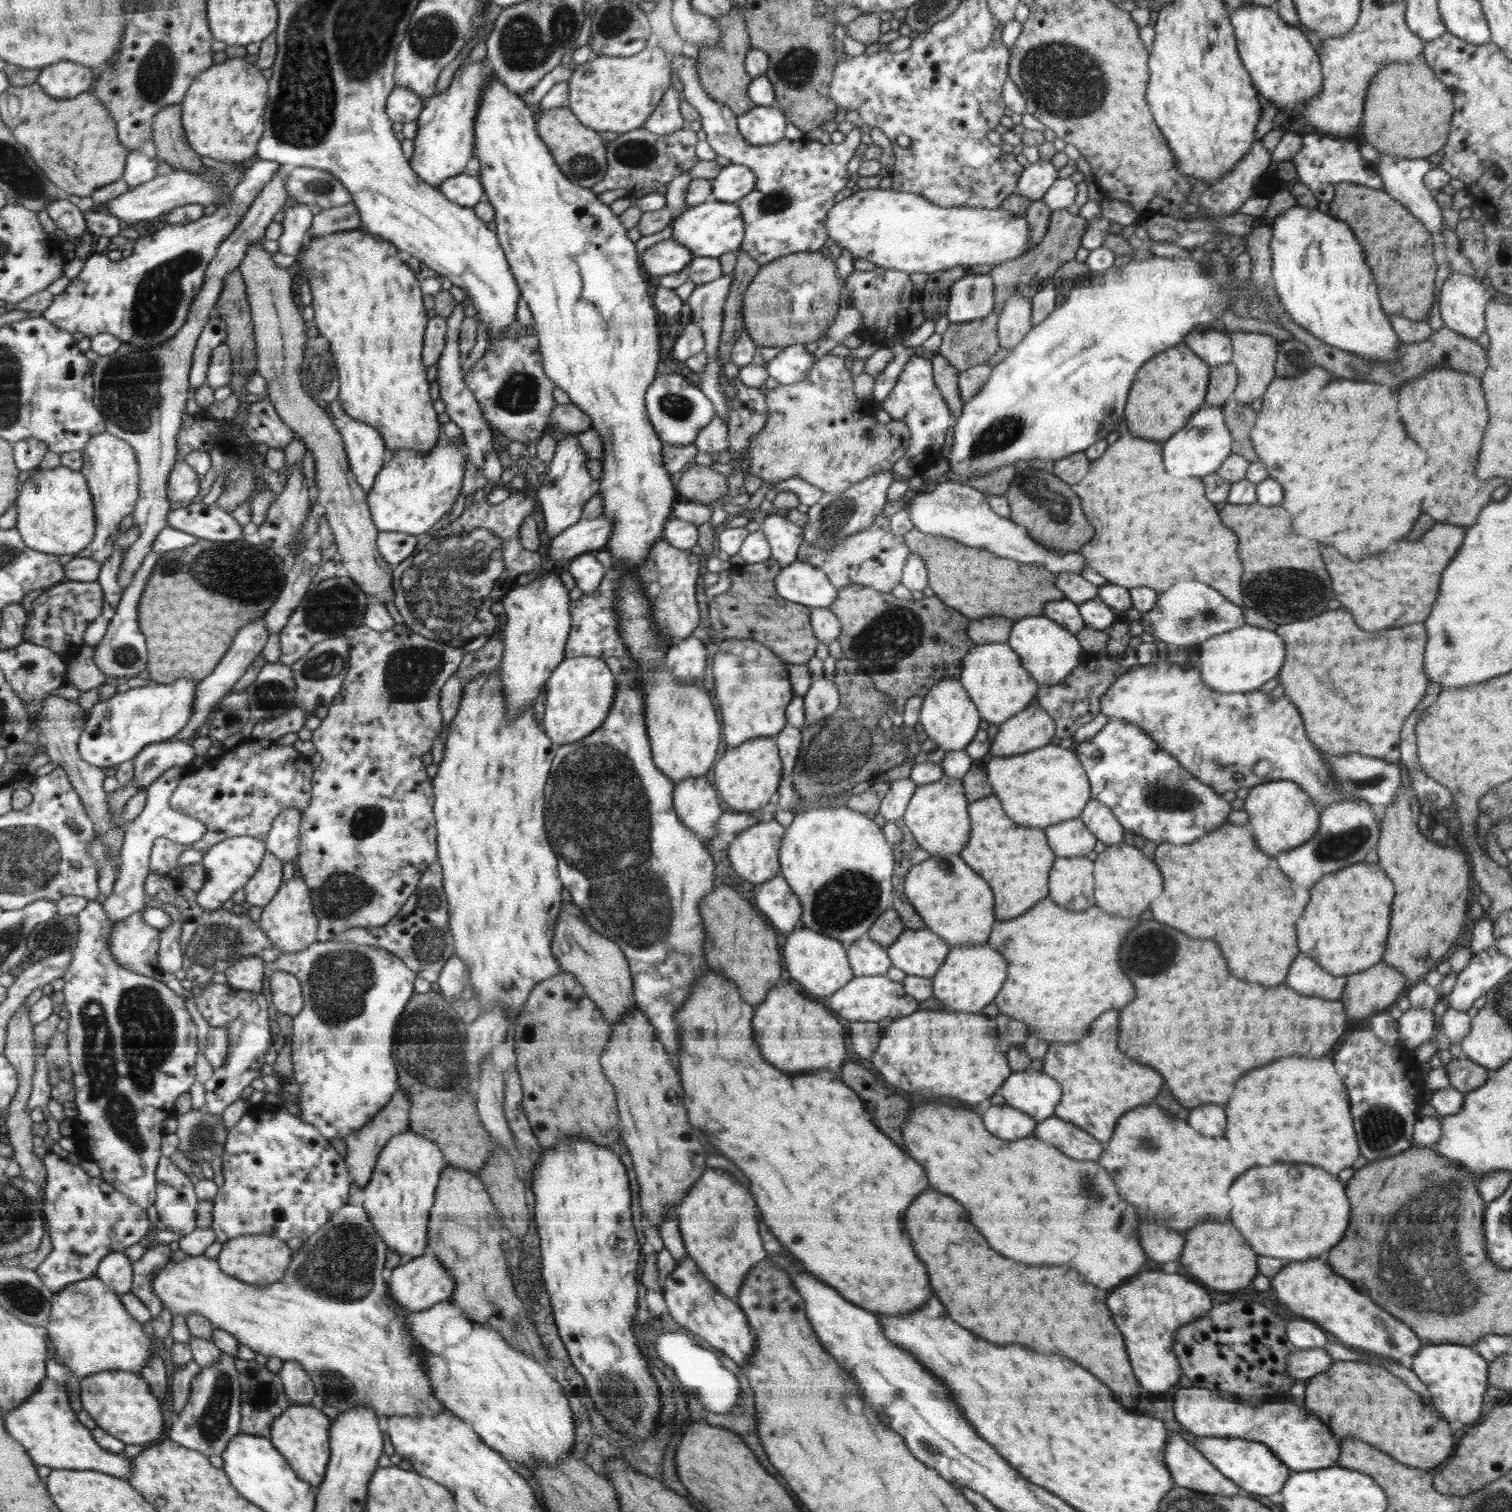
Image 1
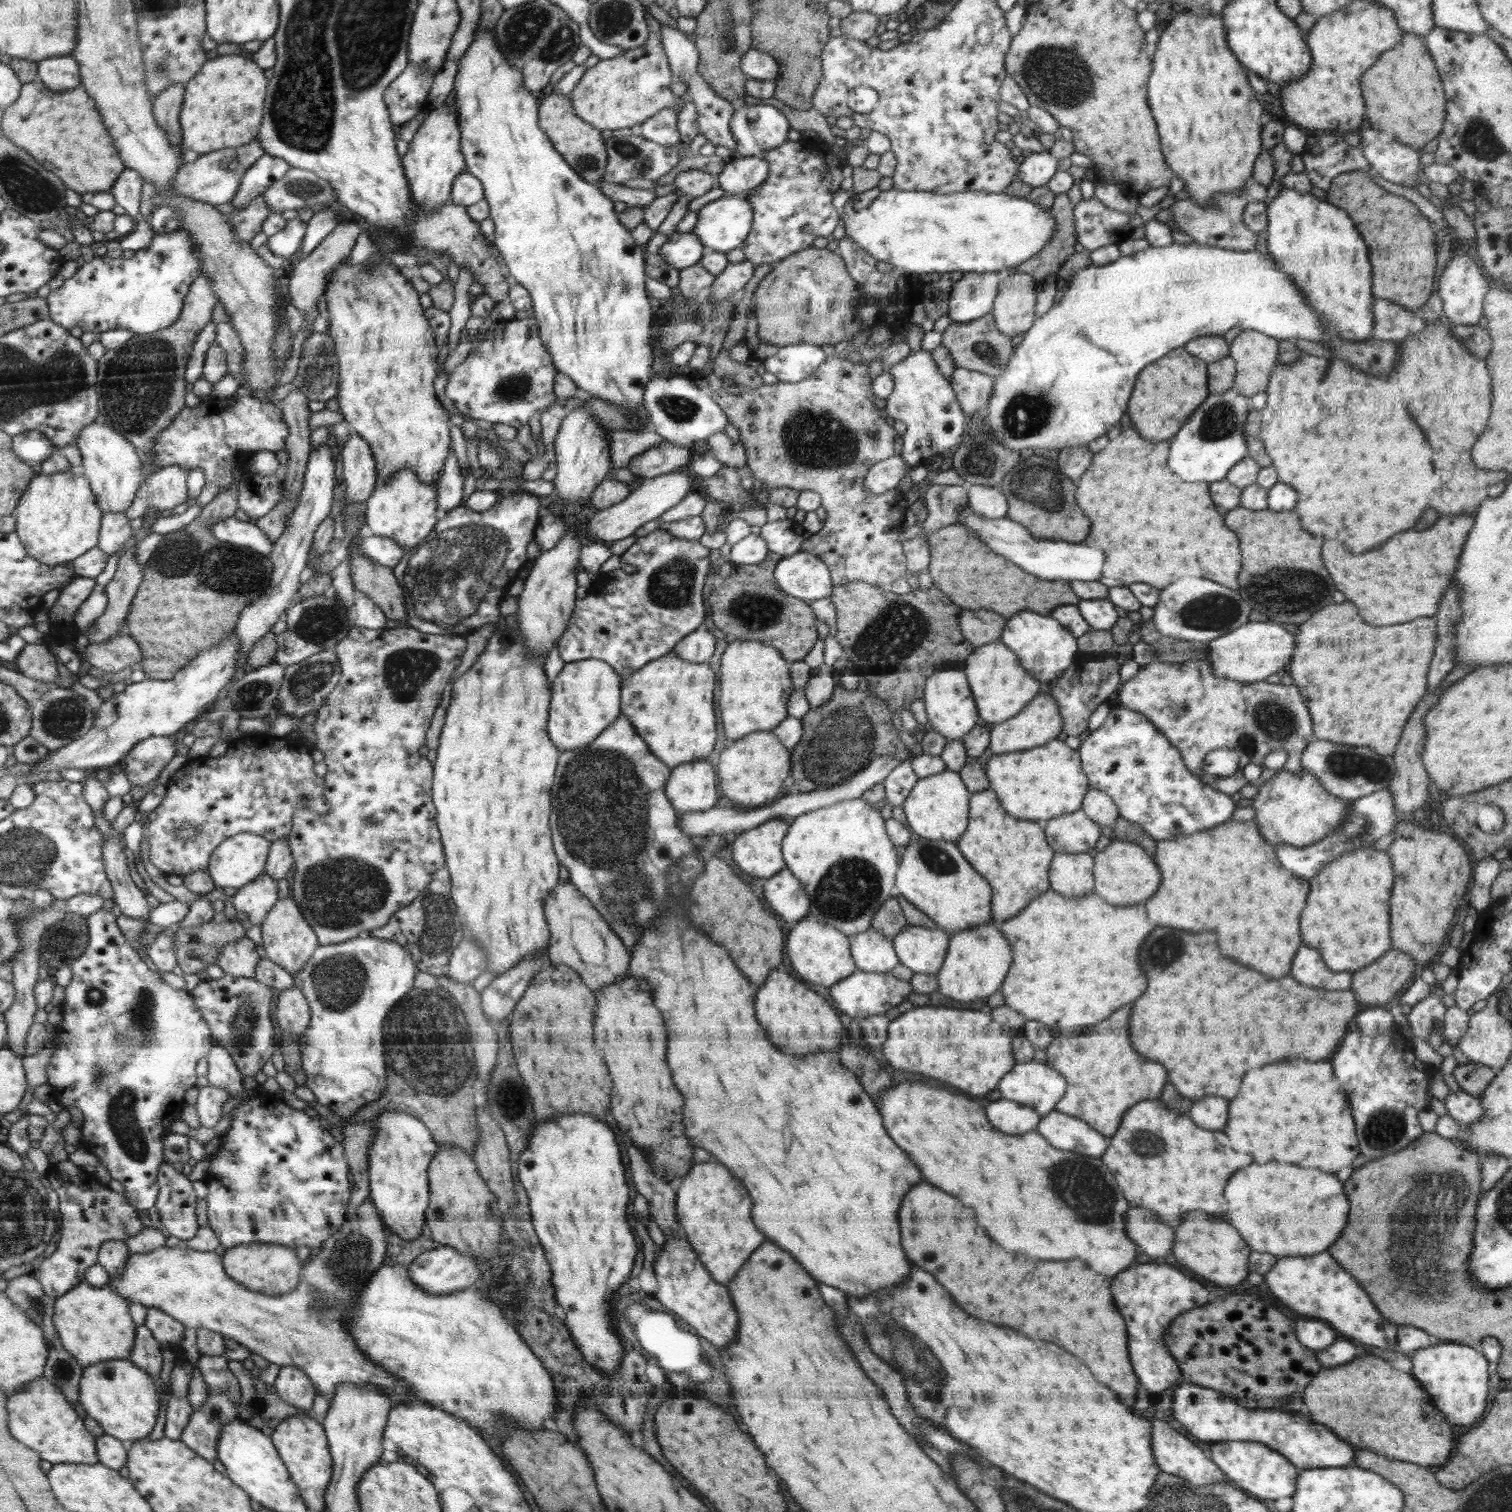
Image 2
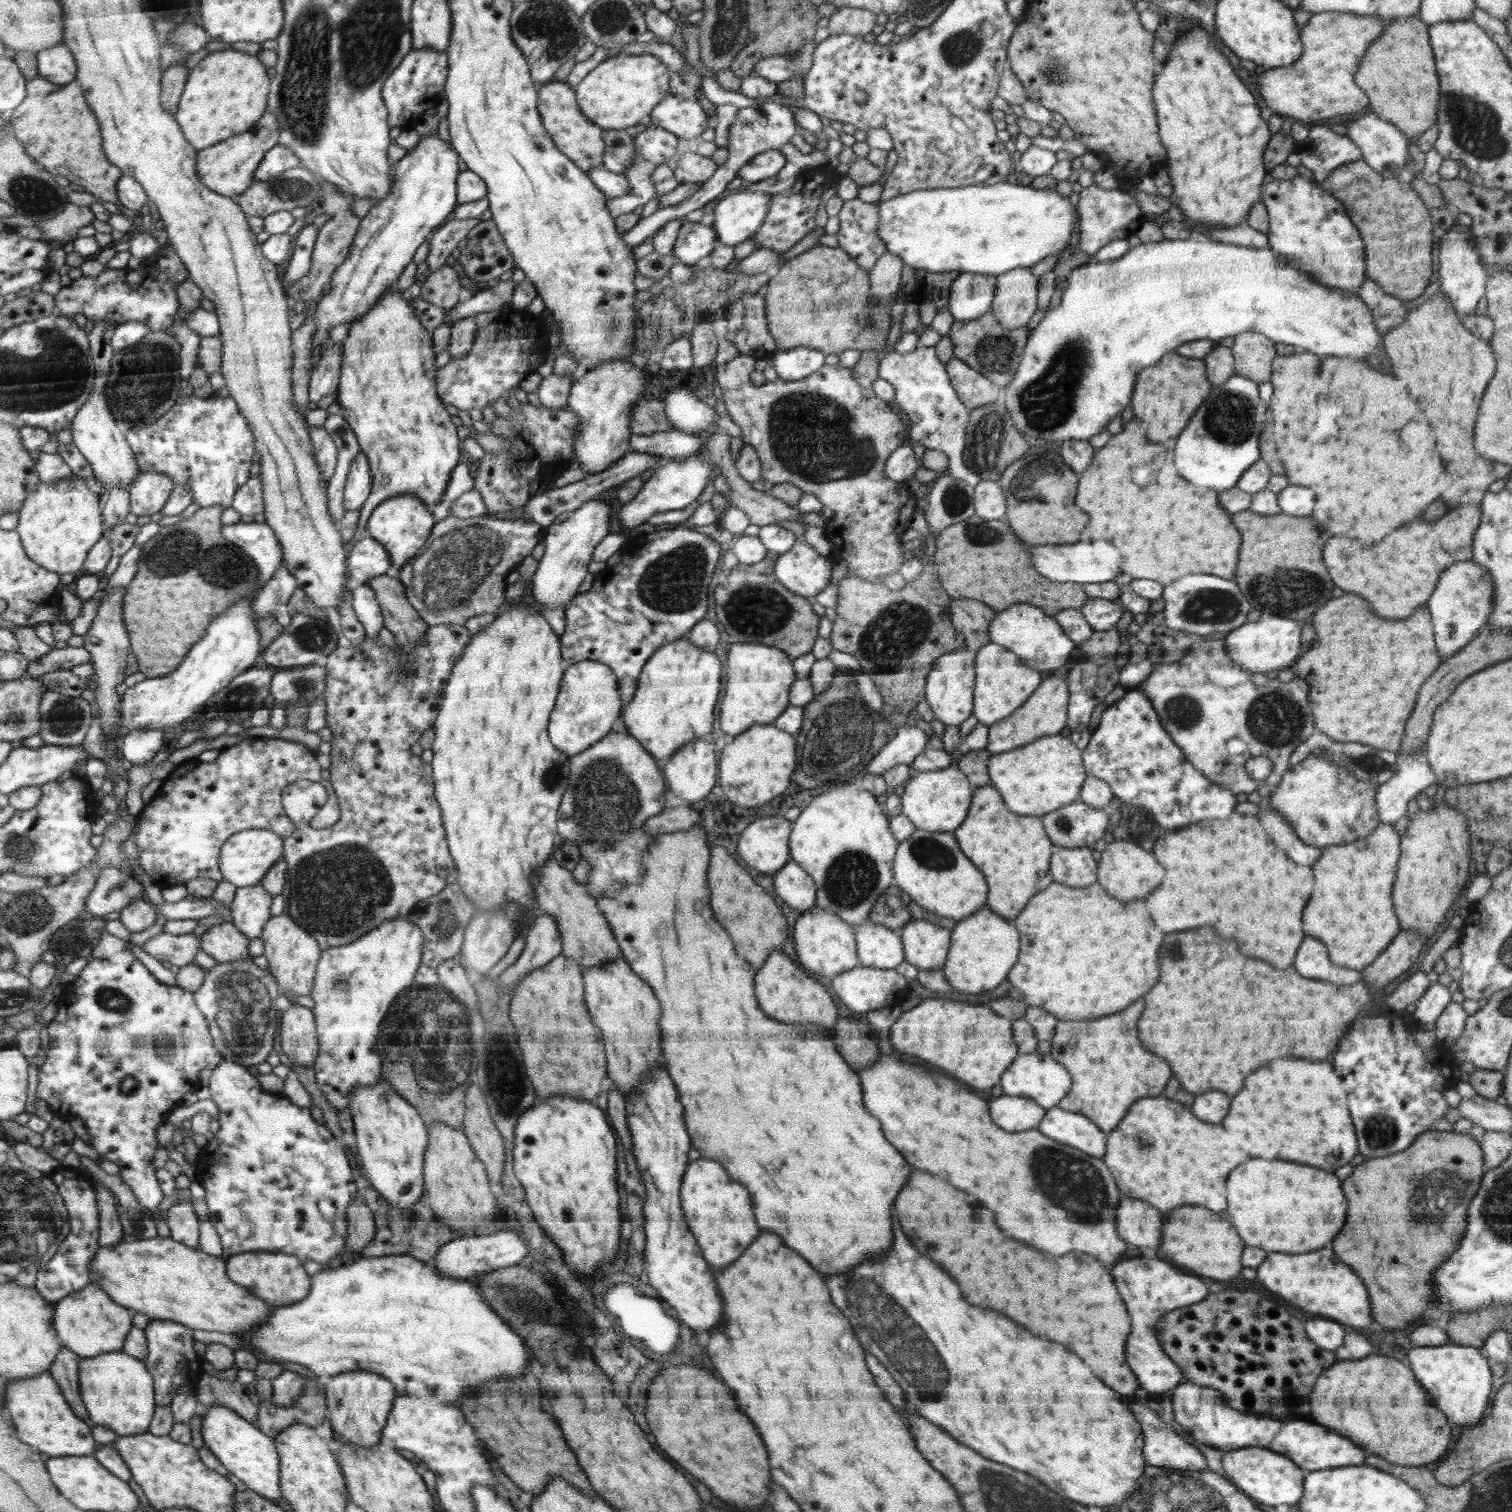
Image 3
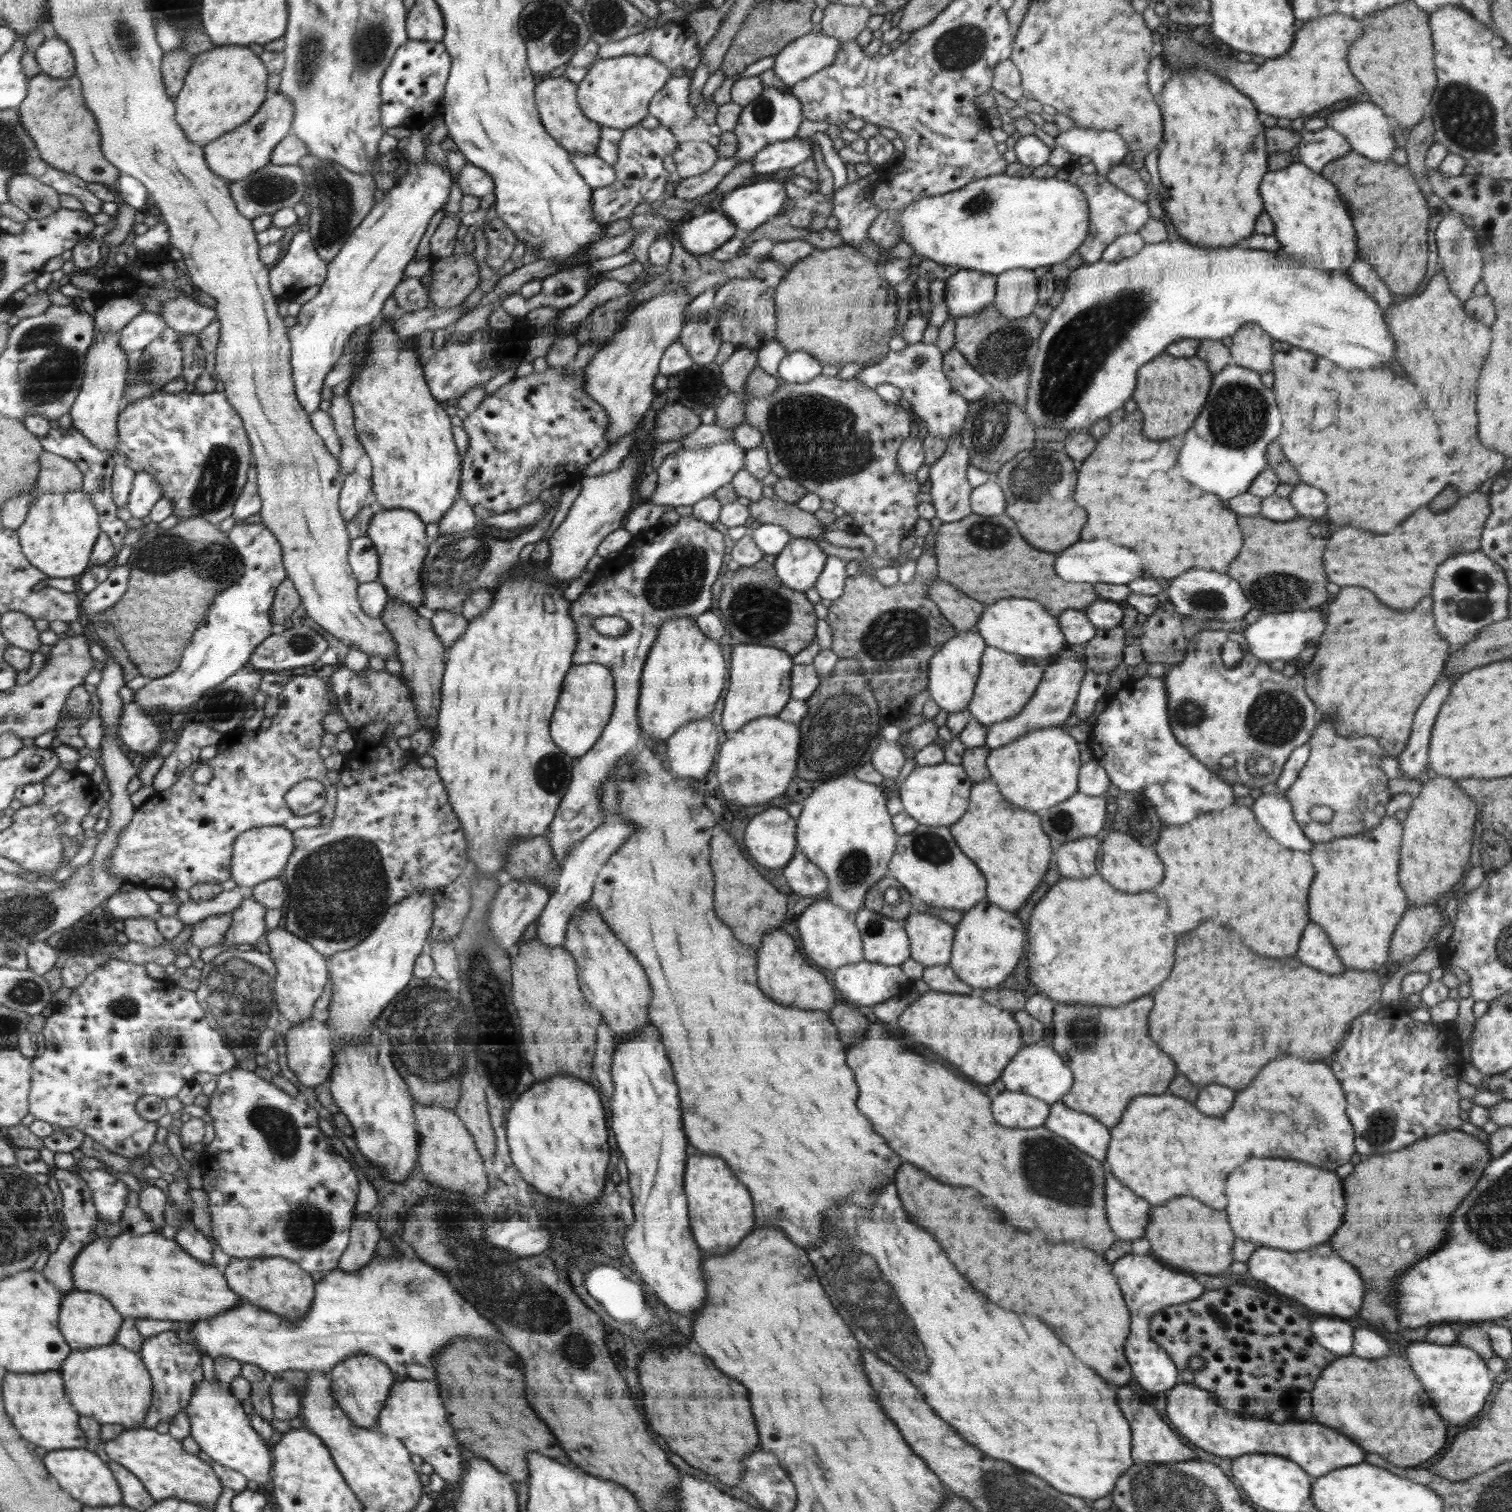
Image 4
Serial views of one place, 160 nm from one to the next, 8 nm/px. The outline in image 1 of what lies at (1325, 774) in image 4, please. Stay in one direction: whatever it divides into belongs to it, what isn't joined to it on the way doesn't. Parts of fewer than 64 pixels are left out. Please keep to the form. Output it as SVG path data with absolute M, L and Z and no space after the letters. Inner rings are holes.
M1280 778L1251 787L1244 800L1244 810L1249 816L1253 838L1258 848L1268 856L1278 856L1288 849L1296 848L1312 838L1318 830L1323 805L1314 803L1295 782Z

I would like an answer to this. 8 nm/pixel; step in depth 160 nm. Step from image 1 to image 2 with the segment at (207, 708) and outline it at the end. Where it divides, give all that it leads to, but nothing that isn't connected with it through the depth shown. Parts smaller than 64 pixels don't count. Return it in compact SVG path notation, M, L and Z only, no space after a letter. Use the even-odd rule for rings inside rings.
M331 441L323 443L320 447L312 449L305 470L304 484L297 502L296 510L289 518L284 532L275 540L274 551L269 558L274 563L274 572L271 576L271 585L264 591L263 597L259 597L251 606L246 607L240 614L238 625L235 627L236 635L243 644L243 653L240 654L239 666L244 666L252 646L256 645L264 635L271 632L274 624L283 619L286 614L286 606L291 603L295 592L300 589L300 574L307 566L307 557L310 556L311 545L315 538L316 529L331 513L332 492L334 492L334 464L336 447Z

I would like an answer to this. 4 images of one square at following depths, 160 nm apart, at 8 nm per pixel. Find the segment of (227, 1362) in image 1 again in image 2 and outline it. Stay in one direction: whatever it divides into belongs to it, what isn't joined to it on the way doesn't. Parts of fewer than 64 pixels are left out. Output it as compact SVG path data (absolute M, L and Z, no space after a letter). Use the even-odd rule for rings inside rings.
M223 1394L208 1395L181 1430L179 1439L211 1463L217 1459L221 1430L237 1418L237 1407Z

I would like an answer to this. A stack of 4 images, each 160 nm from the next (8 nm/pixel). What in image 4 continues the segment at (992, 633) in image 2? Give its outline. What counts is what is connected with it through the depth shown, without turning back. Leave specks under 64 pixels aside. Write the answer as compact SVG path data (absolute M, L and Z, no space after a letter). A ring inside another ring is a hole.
M939 577L927 585L928 598L939 606L940 613L957 632L976 630L976 623L984 613L984 604L970 599L950 583L940 581Z

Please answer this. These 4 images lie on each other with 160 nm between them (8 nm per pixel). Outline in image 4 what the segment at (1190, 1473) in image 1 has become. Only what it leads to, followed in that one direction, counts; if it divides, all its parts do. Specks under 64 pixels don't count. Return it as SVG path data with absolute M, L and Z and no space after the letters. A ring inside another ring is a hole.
M1130 1398L1118 1400L1118 1406L1120 1406L1124 1418L1130 1422L1130 1430L1132 1430L1131 1457L1135 1463L1184 1462L1196 1458L1196 1454L1178 1439L1176 1432L1162 1420L1161 1414L1156 1414L1156 1410L1152 1406L1142 1404L1138 1400L1130 1400Z

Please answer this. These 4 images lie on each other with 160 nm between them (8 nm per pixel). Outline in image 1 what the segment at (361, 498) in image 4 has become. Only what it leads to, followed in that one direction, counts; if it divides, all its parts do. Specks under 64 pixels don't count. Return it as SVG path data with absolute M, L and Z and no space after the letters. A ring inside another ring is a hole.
M354 419L342 424L340 432L352 474L355 474L359 485L369 491L388 458L384 439L376 427Z

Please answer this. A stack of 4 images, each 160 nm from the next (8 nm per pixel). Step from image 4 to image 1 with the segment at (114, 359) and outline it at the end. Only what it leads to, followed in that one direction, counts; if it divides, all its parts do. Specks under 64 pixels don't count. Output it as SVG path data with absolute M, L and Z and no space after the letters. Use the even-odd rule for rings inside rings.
M107 430L92 437L82 449L83 465L80 472L87 477L91 494L94 496L96 514L95 538L77 556L93 558L103 565L114 552L113 540L119 532L118 524L134 512L139 498L139 463L134 446Z

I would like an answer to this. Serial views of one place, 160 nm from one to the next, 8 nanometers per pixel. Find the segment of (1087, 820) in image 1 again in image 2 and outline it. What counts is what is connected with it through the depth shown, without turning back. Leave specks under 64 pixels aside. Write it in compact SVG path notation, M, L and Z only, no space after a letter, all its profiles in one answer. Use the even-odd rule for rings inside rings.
M1090 788L1084 797L1081 809L1088 818L1097 822L1102 830L1113 836L1113 825L1119 816L1119 810L1113 798L1101 790Z

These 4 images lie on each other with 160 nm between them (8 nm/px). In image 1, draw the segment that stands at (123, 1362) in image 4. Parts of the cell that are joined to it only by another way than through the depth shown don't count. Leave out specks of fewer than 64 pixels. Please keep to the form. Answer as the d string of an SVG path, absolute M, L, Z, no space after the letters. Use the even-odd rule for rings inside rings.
M105 1370L80 1381L82 1408L88 1411L93 1425L127 1444L148 1445L164 1432L164 1416L160 1402L147 1379L128 1370Z

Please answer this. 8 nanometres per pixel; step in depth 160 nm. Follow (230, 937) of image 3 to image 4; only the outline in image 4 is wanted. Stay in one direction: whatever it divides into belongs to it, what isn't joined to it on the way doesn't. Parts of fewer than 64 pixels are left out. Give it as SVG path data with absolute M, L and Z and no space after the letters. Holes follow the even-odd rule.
M230 912L226 914L215 914L209 916L200 922L194 924L192 935L190 936L192 944L198 948L208 948L225 942L227 930L231 928L231 922L234 920Z

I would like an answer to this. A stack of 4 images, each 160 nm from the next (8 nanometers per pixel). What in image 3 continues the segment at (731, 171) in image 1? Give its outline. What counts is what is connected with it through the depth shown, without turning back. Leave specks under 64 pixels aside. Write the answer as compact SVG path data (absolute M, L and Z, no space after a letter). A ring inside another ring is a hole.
M768 150L753 161L748 161L739 173L739 177L743 182L756 183L775 176L784 166L786 166L786 157L782 155L781 150Z

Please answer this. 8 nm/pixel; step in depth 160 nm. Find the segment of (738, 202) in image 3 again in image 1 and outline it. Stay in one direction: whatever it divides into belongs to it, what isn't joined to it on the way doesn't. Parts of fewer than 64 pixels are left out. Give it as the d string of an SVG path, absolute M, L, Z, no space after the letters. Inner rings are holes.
M707 200L702 205L689 207L680 213L671 224L672 239L691 248L696 257L718 259L723 254L736 252L743 244L745 237L745 221L743 211L737 202Z

